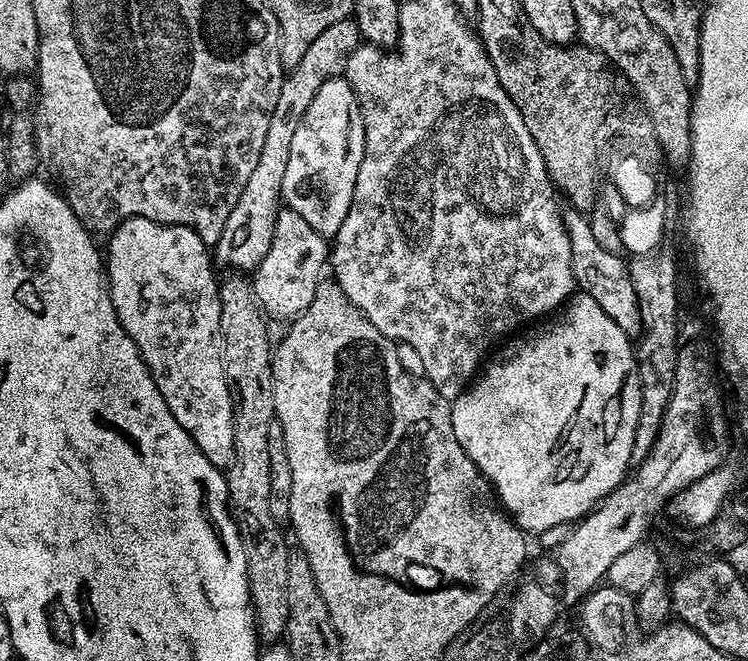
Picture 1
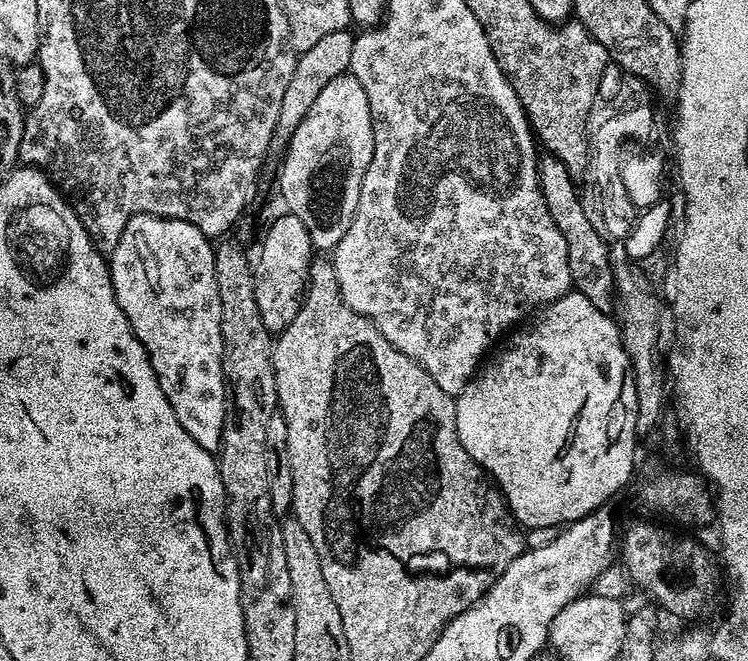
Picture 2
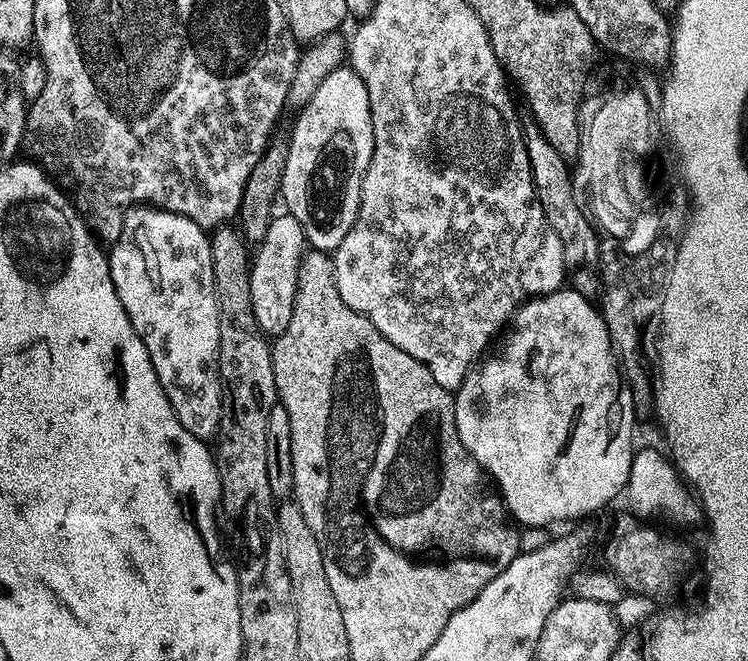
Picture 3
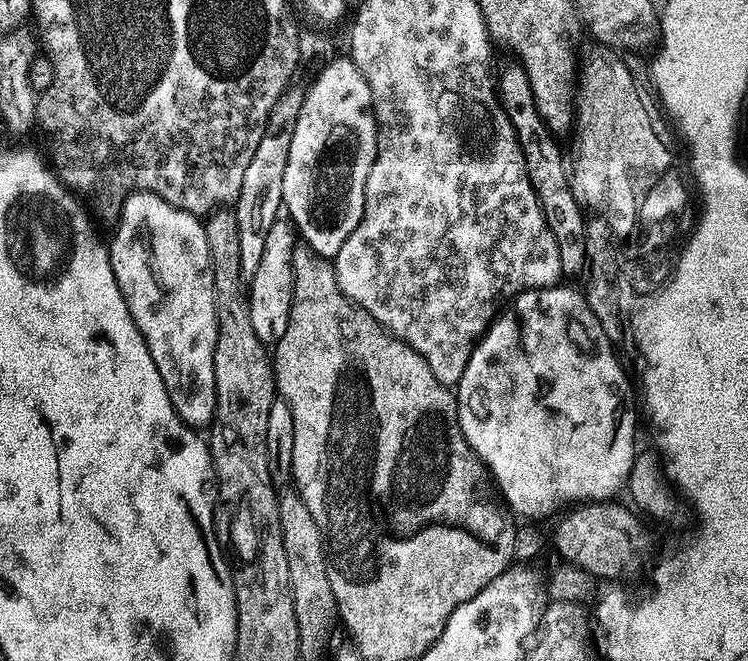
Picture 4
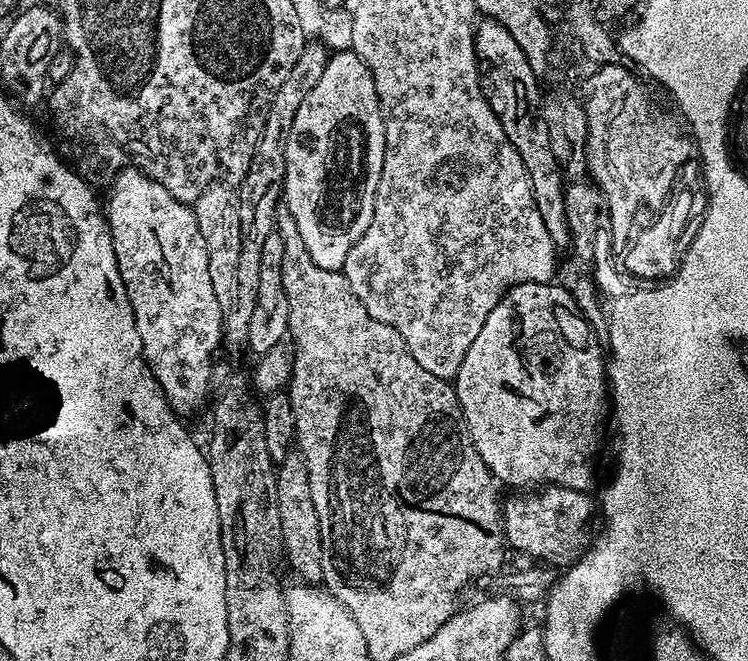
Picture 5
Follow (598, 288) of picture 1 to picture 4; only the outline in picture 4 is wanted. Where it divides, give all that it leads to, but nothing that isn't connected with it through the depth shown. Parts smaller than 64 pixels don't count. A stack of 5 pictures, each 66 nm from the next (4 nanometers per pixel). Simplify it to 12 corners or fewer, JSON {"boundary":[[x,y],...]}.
{"boundary":[[518,62],[494,80],[565,277],[585,271],[582,204]]}

